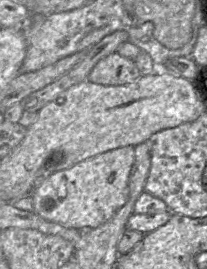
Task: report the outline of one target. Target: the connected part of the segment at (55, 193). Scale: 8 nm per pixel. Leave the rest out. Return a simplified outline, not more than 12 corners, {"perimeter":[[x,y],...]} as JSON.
{"perimeter":[[135,146],[42,178],[36,214],[78,230],[128,201]]}

